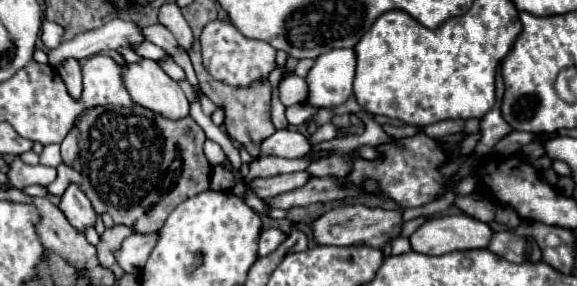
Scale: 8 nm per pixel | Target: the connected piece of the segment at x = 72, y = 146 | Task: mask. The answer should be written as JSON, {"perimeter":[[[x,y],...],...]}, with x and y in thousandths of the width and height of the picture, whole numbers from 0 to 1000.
{"perimeter":[[[135,413],[125,441],[125,455],[114,469],[111,497],[104,497],[104,538],[107,538],[107,566],[114,580],[125,580],[128,559],[132,559],[132,538],[135,538],[135,483],[139,483],[139,455],[135,455]]]}

